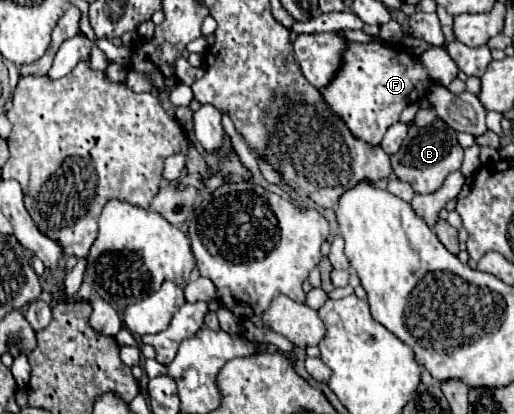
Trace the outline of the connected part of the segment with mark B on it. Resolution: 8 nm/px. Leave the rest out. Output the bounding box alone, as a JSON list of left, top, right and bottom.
[390,119,464,193]

